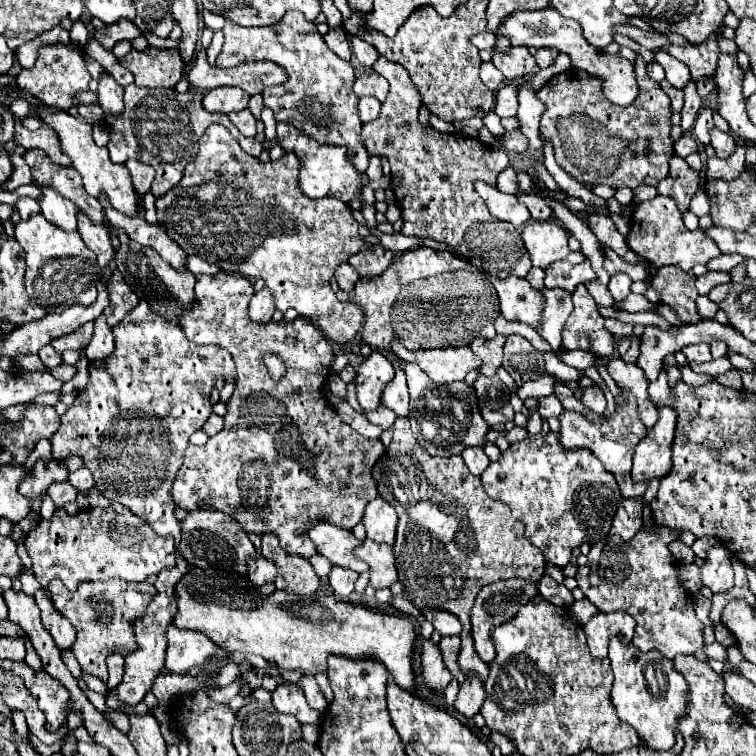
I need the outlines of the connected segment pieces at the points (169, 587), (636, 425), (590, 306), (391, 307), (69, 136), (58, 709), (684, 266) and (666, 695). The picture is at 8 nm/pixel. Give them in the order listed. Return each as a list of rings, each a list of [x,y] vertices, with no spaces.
[[[178,557],[178,565],[174,569],[166,569],[158,575],[158,581],[156,581],[156,595],[154,595],[154,601],[150,601],[144,617],[140,617],[138,621],[134,621],[134,635],[136,635],[136,641],[138,641],[138,649],[134,653],[130,653],[126,657],[126,673],[124,673],[124,679],[122,679],[122,685],[118,685],[118,689],[110,691],[108,695],[108,705],[118,709],[120,711],[120,705],[126,703],[126,705],[136,705],[144,699],[144,695],[152,689],[154,685],[154,679],[158,677],[160,669],[164,667],[164,655],[166,655],[166,625],[172,623],[172,617],[176,613],[176,599],[174,599],[174,585],[178,583],[178,579],[188,571],[188,563]]]
[[[622,389],[622,395],[626,397],[626,405],[616,403],[616,411],[610,417],[606,417],[606,421],[602,421],[602,423],[590,421],[582,413],[572,413],[568,409],[564,409],[558,415],[558,421],[560,421],[560,445],[564,449],[590,449],[604,463],[604,467],[616,477],[622,497],[630,499],[630,497],[642,497],[649,483],[649,481],[636,483],[630,477],[634,445],[638,445],[638,441],[646,435],[646,427],[640,421],[636,397],[626,389]]]
[[[584,285],[572,295],[574,309],[564,325],[562,339],[566,349],[592,349],[596,355],[614,353],[614,337],[604,329],[604,317],[598,313],[598,307]]]
[[[428,247],[396,255],[386,273],[378,277],[360,277],[354,299],[364,309],[362,341],[382,353],[390,353],[390,343],[396,335],[410,351],[466,347],[500,315],[496,289],[484,271],[454,257],[450,251],[434,251]]]
[[[30,99],[36,107],[36,115],[40,117],[40,121],[44,125],[48,125],[52,131],[56,131],[58,139],[60,139],[60,149],[62,153],[66,153],[72,161],[72,167],[80,173],[82,177],[82,185],[84,189],[92,195],[98,197],[100,193],[108,195],[108,201],[122,211],[128,217],[136,217],[140,215],[144,209],[140,207],[138,197],[134,197],[134,187],[130,185],[130,173],[124,165],[114,165],[108,157],[108,149],[106,147],[98,147],[92,139],[92,125],[88,121],[84,121],[82,117],[72,117],[66,111],[58,111],[58,109],[50,109],[50,107],[42,107],[36,99]]]
[[[2,661],[2,665],[6,665],[6,669],[14,669],[14,673],[18,673],[26,681],[26,685],[30,685],[30,691],[36,697],[38,707],[46,715],[46,731],[58,731],[68,719],[68,689],[64,685],[58,685],[58,681],[54,681],[52,677],[48,677],[46,671],[36,673],[26,663]]]
[[[658,195],[652,201],[638,203],[634,215],[640,215],[640,223],[634,221],[634,227],[628,235],[628,245],[632,247],[634,253],[638,253],[646,261],[650,261],[656,269],[664,267],[664,265],[678,265],[682,271],[692,271],[694,265],[708,263],[710,259],[722,255],[718,245],[702,229],[688,231],[684,227],[682,213],[670,197]]]
[[[620,637],[610,641],[612,671],[614,671],[614,687],[612,687],[612,703],[618,711],[618,717],[630,723],[644,747],[652,751],[668,751],[676,743],[676,727],[678,717],[686,713],[688,705],[688,685],[680,673],[674,673],[672,661],[666,661],[660,653],[642,653],[634,645],[622,645]]]

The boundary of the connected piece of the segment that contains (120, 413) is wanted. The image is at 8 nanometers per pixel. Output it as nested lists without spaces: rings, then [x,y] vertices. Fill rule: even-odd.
[[[142,299],[140,305],[112,329],[112,333],[116,349],[110,357],[90,363],[90,383],[62,415],[62,425],[52,437],[52,453],[58,459],[80,455],[104,497],[130,507],[138,517],[150,523],[156,533],[172,535],[178,543],[180,521],[174,517],[170,485],[182,467],[190,435],[200,431],[212,413],[208,395],[214,387],[214,379],[222,375],[226,381],[234,381],[236,367],[226,349],[192,343],[178,325],[152,311],[146,299]]]

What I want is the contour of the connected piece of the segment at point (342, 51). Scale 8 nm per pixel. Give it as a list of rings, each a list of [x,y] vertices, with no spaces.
[[[330,29],[326,35],[324,35],[324,41],[326,45],[340,57],[344,59],[350,59],[350,47],[348,47],[348,39],[346,39],[346,33],[344,29]]]

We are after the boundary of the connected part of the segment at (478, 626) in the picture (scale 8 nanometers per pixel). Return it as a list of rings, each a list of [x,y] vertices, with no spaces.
[[[498,581],[494,585],[482,587],[482,591],[478,593],[478,597],[474,601],[470,621],[472,621],[474,649],[484,663],[494,661],[494,657],[496,657],[490,631],[496,625],[502,625],[502,623],[510,621],[510,617],[514,617],[514,613],[518,613],[518,609],[522,607],[522,601],[526,601],[526,597],[534,597],[534,593],[538,593],[538,589],[536,589],[536,583],[532,583],[532,581]]]

